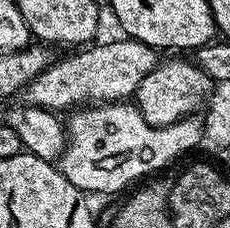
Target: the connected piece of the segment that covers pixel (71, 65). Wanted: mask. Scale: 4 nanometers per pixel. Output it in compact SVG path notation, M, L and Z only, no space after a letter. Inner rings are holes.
M121 38L122 40L110 40L107 44L91 43L89 46L79 49L60 61L58 59L42 71L32 83L23 89L22 98L25 103L36 105L38 108L47 108L53 112L61 112L66 108L69 110L86 106L97 106L103 102L122 102L133 97L138 91L140 82L144 82L146 75L160 63L160 56L155 49L141 44L139 40Z

